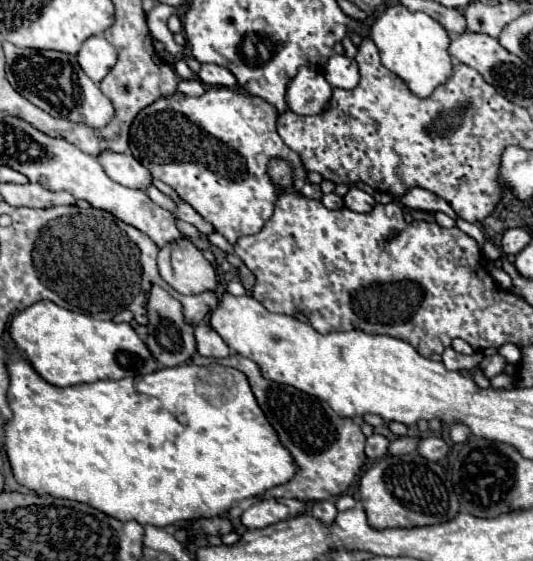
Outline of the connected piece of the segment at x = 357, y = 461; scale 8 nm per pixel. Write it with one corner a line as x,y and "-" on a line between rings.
231,354
227,356
227,360
217,360
217,362
237,368
249,378
249,384
253,388
259,406
263,408
265,416
277,430
283,446
293,454
299,466
299,472
291,482
265,492
261,498
275,496
275,498
299,498
305,502
313,502
313,500
329,500
333,496
341,496
365,462
365,452
363,452
365,434
361,432
361,428
351,418
337,416
327,402
317,400
305,392
299,392
293,386
265,380
261,376
261,368
245,356

